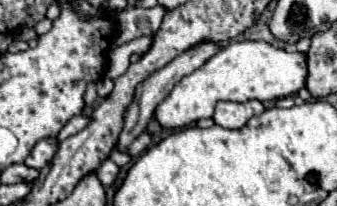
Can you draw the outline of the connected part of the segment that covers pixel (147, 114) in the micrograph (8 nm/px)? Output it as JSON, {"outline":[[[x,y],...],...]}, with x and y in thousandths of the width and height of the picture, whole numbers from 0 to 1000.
{"outline":[[[599,204],[599,223],[576,223],[576,243],[552,243],[552,262],[534,262],[534,272],[516,282],[504,311],[493,311],[487,330],[451,350],[433,388],[421,388],[421,398],[404,417],[392,505],[386,505],[386,515],[374,524],[374,544],[368,544],[368,621],[362,621],[356,660],[350,660],[344,718],[350,718],[356,738],[374,738],[380,709],[433,631],[439,592],[445,592],[451,563],[457,563],[463,515],[493,476],[493,456],[504,456],[504,437],[510,437],[552,359],[588,340],[588,330],[593,330],[623,272],[635,272],[641,252],[647,252],[647,223],[641,223],[641,214],[629,214],[629,204]]]}

